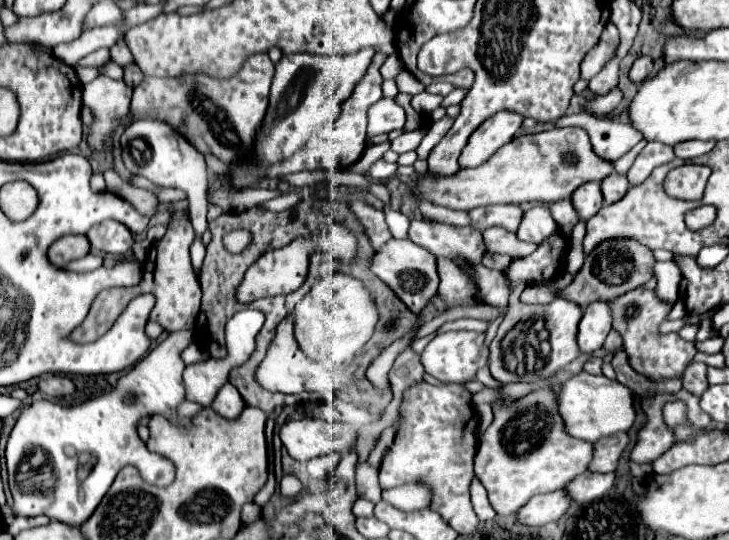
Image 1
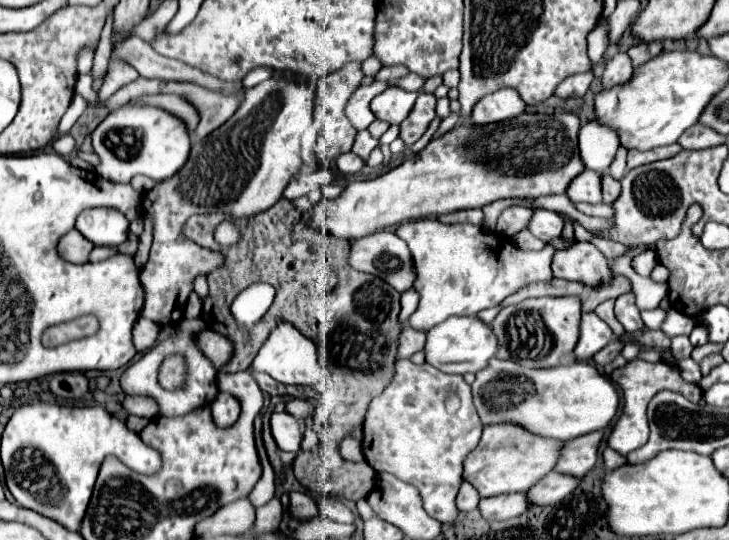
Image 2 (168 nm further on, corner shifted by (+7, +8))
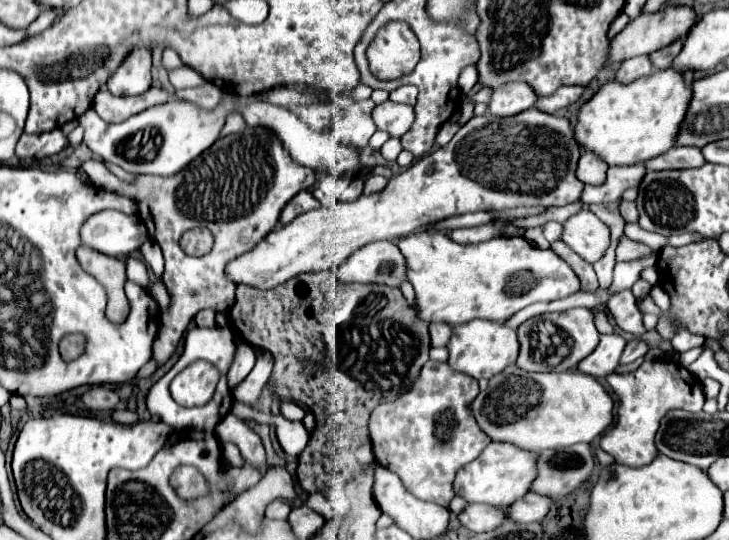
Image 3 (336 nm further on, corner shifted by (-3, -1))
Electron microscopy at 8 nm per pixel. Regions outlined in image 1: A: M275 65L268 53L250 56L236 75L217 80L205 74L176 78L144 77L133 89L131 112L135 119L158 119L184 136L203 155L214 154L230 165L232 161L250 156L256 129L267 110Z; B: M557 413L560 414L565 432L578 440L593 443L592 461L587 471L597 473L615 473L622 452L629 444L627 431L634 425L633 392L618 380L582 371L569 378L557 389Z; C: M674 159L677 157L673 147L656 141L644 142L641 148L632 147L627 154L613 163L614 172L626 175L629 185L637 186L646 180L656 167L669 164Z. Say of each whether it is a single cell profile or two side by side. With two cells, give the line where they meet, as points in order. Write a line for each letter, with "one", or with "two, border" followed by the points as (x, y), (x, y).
A: one
B: two, border (626, 432), (617, 431), (600, 437), (593, 443)
C: two, border (641, 148), (634, 161), (626, 174)

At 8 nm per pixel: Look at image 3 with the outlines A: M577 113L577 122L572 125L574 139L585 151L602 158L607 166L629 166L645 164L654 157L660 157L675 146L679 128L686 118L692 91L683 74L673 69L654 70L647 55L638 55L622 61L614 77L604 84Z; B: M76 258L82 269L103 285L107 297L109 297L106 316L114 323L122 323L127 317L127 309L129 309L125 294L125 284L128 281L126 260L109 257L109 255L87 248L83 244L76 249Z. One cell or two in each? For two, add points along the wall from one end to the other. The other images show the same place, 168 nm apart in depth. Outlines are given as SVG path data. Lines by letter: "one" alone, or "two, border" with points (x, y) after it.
A: two, border (654, 72), (638, 76), (626, 83), (617, 80), (614, 75)
B: one

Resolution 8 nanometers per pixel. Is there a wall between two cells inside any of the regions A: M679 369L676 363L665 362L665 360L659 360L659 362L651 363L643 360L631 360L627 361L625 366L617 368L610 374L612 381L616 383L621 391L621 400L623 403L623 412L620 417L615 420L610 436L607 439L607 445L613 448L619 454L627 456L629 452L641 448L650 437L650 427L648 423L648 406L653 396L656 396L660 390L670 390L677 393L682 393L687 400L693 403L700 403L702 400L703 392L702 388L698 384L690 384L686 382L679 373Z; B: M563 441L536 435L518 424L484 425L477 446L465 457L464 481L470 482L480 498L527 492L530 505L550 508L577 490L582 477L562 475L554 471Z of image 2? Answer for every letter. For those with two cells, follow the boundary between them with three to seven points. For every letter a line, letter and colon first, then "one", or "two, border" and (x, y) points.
A: one
B: two, border (553, 471), (549, 471), (539, 479), (527, 492)

